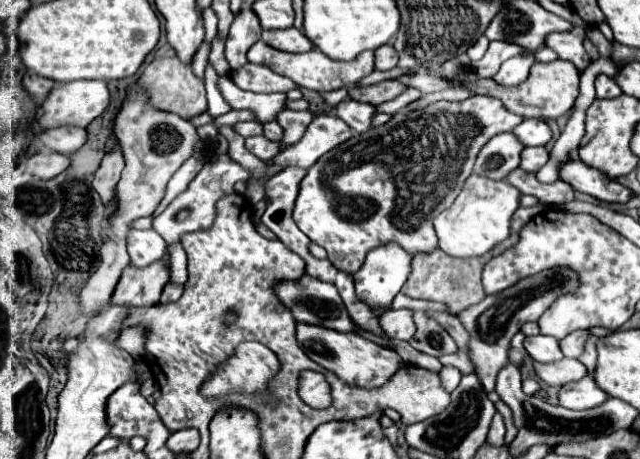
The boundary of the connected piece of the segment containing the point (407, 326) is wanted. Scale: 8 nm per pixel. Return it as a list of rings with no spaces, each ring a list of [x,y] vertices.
[[[390,309],[380,317],[382,331],[398,341],[410,341],[416,333],[416,325],[410,309]]]

